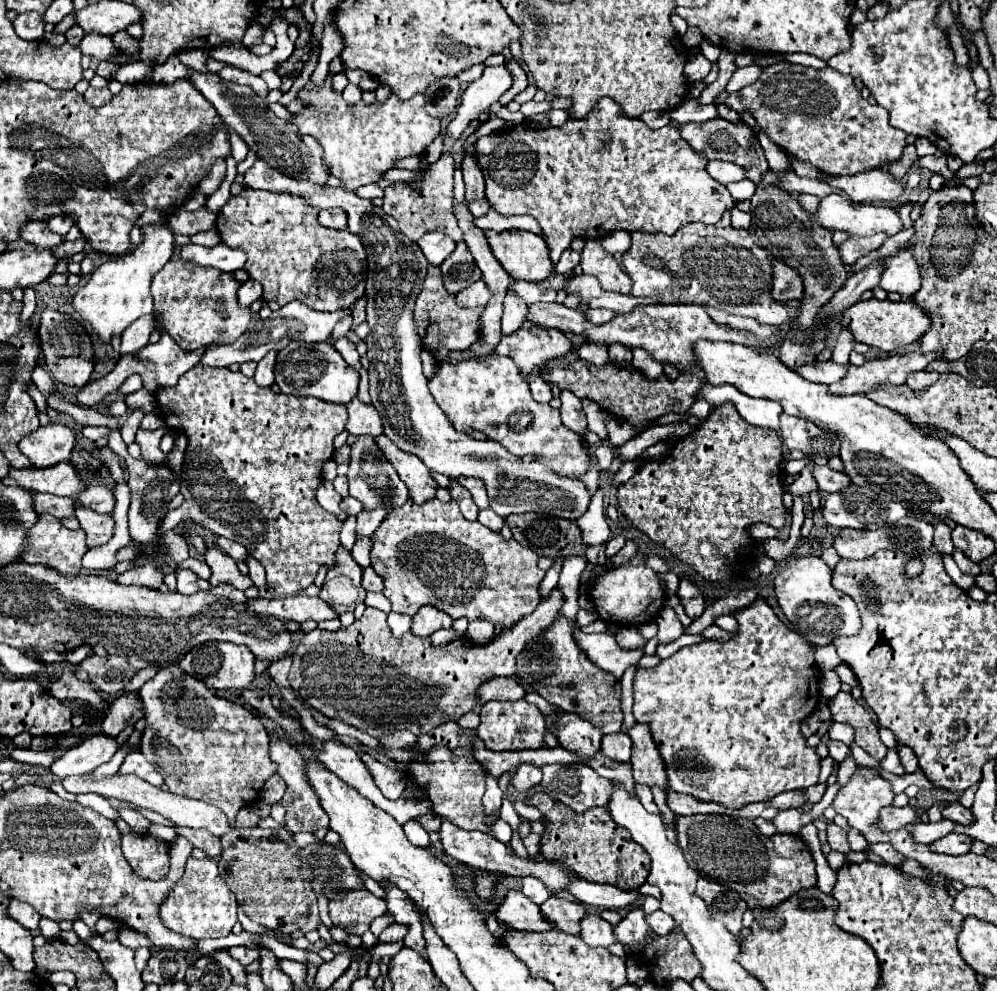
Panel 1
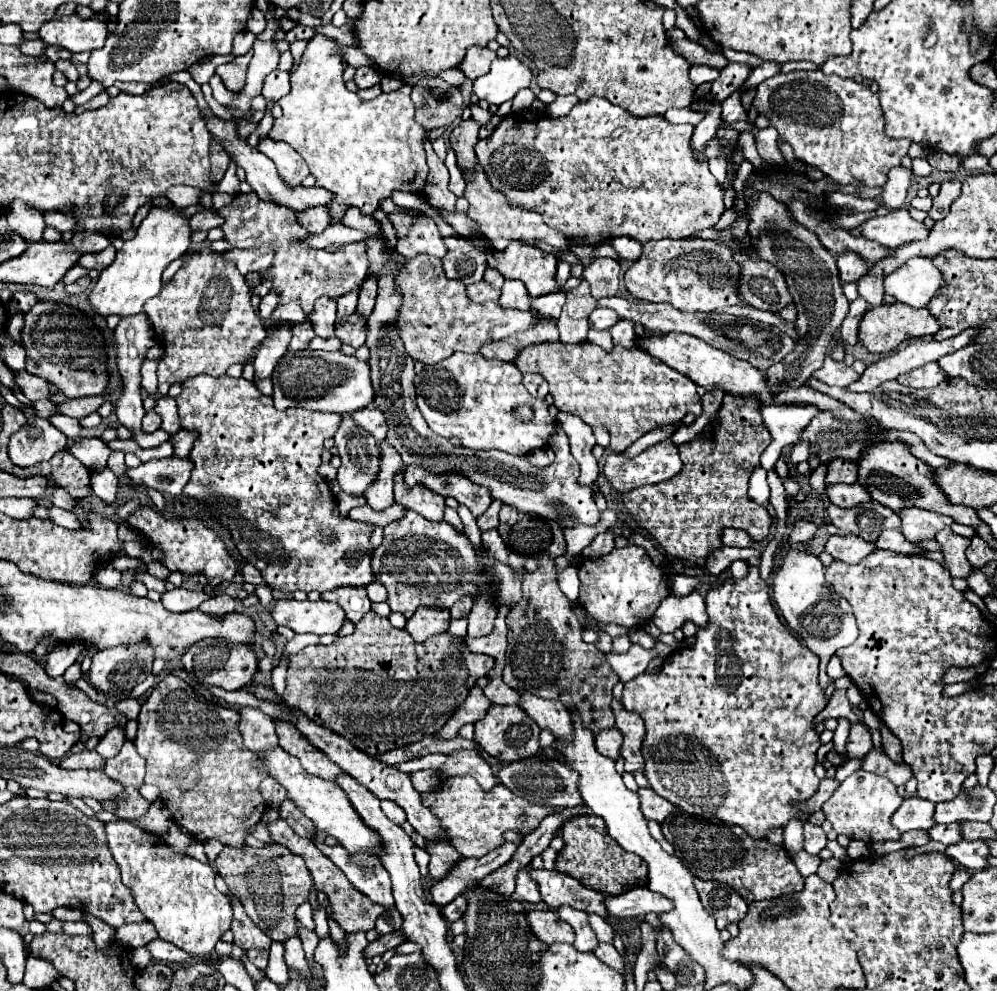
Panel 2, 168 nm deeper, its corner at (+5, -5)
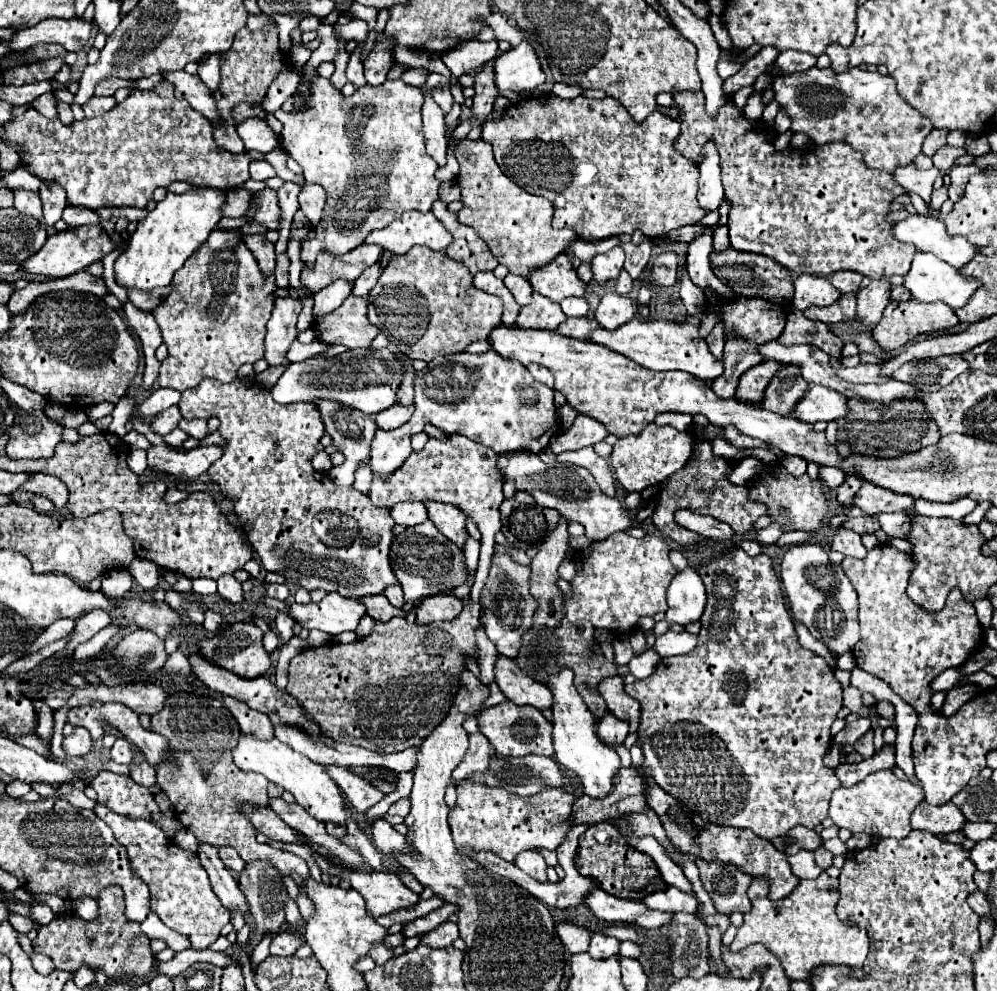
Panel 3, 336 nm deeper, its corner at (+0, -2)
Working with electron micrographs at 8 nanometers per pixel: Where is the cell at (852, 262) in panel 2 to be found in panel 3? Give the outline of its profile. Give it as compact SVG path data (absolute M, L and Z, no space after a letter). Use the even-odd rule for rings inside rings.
M838 270L832 276L832 284L842 292L842 294L850 294L856 292L860 288L862 282L862 274L854 272L854 270Z

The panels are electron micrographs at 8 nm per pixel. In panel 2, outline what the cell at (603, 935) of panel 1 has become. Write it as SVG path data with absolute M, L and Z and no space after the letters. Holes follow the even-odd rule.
M599 943L599 947L593 951L605 965L613 967L615 971L623 973L623 967L625 967L625 959L619 955L619 951L613 947L613 945L607 945L607 943Z

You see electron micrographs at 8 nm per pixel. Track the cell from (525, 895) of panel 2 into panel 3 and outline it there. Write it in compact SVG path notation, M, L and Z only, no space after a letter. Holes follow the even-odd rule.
M522 852L518 854L518 860L514 860L514 864L526 872L532 878L538 878L538 882L548 882L546 878L546 862L538 852Z

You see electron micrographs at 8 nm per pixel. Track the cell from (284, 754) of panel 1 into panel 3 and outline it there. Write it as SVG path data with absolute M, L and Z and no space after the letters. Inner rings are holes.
M224 698L224 704L230 708L234 718L238 720L242 734L252 734L260 740L274 738L274 726L266 714L256 712L250 706L246 706L244 702L238 702L234 698Z

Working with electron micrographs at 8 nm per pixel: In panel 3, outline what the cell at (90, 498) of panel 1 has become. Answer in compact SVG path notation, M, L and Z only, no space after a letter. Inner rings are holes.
M32 474L30 482L26 482L26 486L22 486L22 490L28 490L28 492L40 494L40 496L52 500L58 510L64 510L68 504L66 484L50 474Z

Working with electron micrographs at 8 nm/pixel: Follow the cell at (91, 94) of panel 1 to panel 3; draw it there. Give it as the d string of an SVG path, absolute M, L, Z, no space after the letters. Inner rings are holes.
M94 96L82 108L84 108L86 118L94 118L94 116L102 116L104 112L108 112L114 104L116 104L114 96Z

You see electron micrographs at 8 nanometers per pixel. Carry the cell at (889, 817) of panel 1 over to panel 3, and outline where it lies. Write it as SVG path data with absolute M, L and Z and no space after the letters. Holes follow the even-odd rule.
M920 802L910 816L912 828L926 830L930 834L956 832L958 826L962 826L962 822L966 820L952 802L946 802L942 806L930 806L926 802Z

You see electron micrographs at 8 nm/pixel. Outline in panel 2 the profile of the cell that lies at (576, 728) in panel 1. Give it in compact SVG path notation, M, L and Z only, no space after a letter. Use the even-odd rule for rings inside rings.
M517 691L521 701L519 707L537 721L537 725L541 729L551 729L555 733L555 737L565 737L569 741L569 737L573 737L573 723L571 723L571 715L565 709L565 705L561 705L561 701L557 699L541 699L533 693L525 693L525 691Z

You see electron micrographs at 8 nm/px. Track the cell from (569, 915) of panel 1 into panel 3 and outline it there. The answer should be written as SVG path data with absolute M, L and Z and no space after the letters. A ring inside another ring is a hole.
M594 928L594 932L590 932L590 948L588 952L592 954L592 958L610 958L618 954L618 940L614 936L604 934L600 928Z

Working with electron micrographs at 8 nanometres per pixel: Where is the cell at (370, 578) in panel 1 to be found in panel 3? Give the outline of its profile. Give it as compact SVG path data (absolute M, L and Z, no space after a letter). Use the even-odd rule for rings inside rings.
M394 584L394 586L390 586L390 588L386 588L384 590L384 596L390 600L390 604L392 606L396 606L396 608L402 608L404 606L404 598L402 598L402 588L398 586L398 584Z

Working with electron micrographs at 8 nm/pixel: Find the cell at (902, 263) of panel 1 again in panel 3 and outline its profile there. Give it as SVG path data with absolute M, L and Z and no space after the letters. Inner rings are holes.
M918 252L914 256L912 268L904 276L904 288L910 290L914 300L944 302L954 310L962 308L978 286L978 280L960 276L950 264L926 252Z

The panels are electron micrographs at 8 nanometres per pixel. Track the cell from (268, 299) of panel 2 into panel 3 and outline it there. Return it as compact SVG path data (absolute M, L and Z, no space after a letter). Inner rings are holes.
M286 254L276 258L276 272L274 272L274 276L276 276L276 286L280 286L280 288L288 288L290 286L288 284L288 264L290 264L290 260L288 260Z

